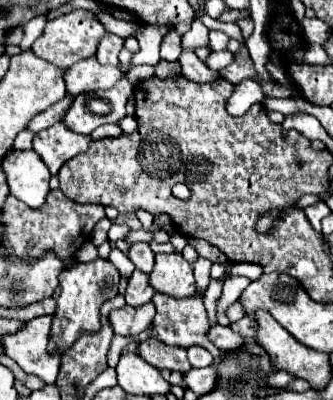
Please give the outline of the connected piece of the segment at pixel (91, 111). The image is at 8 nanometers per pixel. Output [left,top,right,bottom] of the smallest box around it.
[63,81,133,135]

